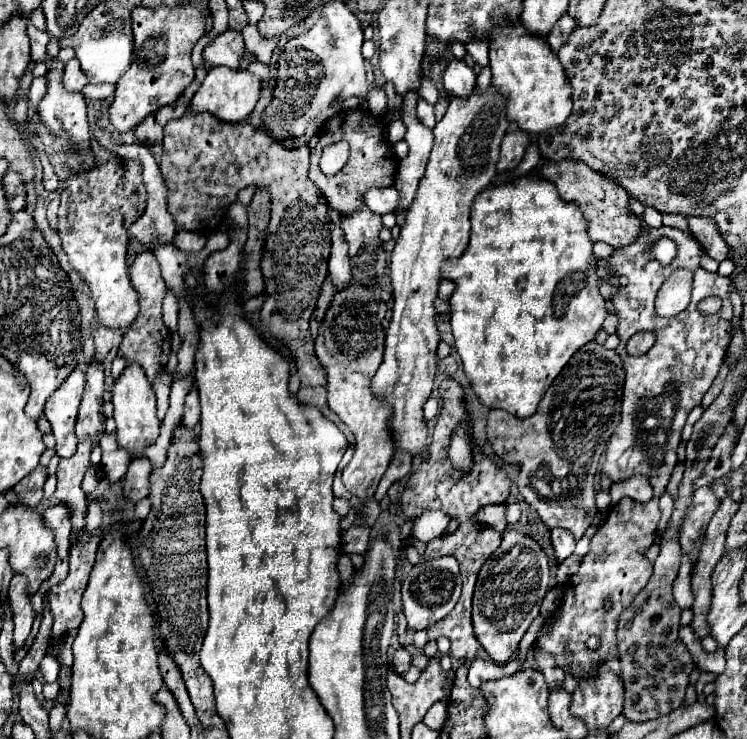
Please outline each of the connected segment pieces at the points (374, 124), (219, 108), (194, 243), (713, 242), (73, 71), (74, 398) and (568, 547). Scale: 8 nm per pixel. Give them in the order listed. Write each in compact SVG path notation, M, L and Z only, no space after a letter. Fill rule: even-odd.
M353 108L353 110L341 110L339 114L335 114L333 118L329 118L321 130L319 130L319 142L317 146L311 150L311 166L309 166L309 180L323 192L323 196L327 198L329 206L335 208L341 214L349 214L357 208L363 206L361 196L369 190L369 188L387 188L393 186L395 182L395 174L397 174L397 166L399 166L399 158L395 156L395 152L391 150L391 144L387 140L385 134L385 114L373 114L367 108ZM335 142L349 142L351 146L351 156L349 162L345 164L345 168L341 172L337 172L335 176L325 176L319 170L319 158L325 146L335 144Z
M217 66L217 68L209 70L209 74L205 76L201 88L195 92L195 96L189 104L189 110L191 112L209 112L223 122L243 122L255 108L255 104L259 100L259 92L261 92L259 76L245 72L245 70L231 70L227 66Z
M177 228L177 234L173 238L173 246L183 252L199 252L205 246L205 242L205 236L199 236L195 232L183 232L183 228Z
M689 216L689 226L691 232L695 236L695 240L699 240L701 248L717 262L725 260L729 256L729 246L725 244L723 236L717 232L715 224L709 218L697 218L697 216Z
M69 60L67 62L67 68L65 68L65 74L63 74L63 86L67 90L73 90L73 92L81 92L83 86L87 84L87 76L83 76L81 68L79 68L79 60Z
M75 368L71 376L53 392L53 396L45 404L45 416L53 428L57 438L57 456L69 458L77 450L75 438L75 420L79 412L79 402L85 388L85 372Z
M563 528L551 530L551 542L553 542L553 552L559 564L565 562L575 550L575 538L571 538L571 534Z

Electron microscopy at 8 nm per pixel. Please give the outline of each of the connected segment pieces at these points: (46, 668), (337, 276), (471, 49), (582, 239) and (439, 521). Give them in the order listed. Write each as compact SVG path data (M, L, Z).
M45 654L43 660L41 660L39 670L41 670L43 680L57 680L57 670L59 670L59 662L57 662L57 658L51 656L51 654Z
M331 222L331 256L329 256L329 276L333 286L341 290L351 280L351 266L349 266L349 248L343 240L343 230Z
M471 40L471 44L465 44L465 48L473 56L475 62L479 62L481 66L487 66L489 64L489 58L487 58L489 46L487 44L479 44L479 40Z
M535 172L519 176L519 178L509 178L505 182L493 182L489 184L473 202L471 206L471 240L469 246L465 248L463 256L455 262L447 262L443 266L443 278L455 282L455 292L451 296L451 330L455 336L455 348L463 360L463 370L467 378L473 384L473 390L477 392L479 400L489 406L489 408L503 408L519 418L527 418L537 410L539 400L543 398L545 390L551 386L551 380L559 376L561 368L567 366L571 356L583 346L595 340L597 332L603 328L603 322L607 318L607 308L605 300L597 290L597 258L593 256L593 240L587 236L587 220L583 212L579 212L577 204L567 204L565 200L559 198L555 184L549 180L543 180Z
M433 510L433 512L425 512L419 518L413 520L413 528L411 528L411 536L419 542L429 542L433 538L443 536L447 524L449 524L449 514L443 510Z

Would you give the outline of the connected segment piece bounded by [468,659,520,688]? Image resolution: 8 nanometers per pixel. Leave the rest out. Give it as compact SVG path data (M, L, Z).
M475 659L468 671L468 681L474 688L479 688L483 681L510 676L520 669L516 659L504 665L497 665L492 661Z

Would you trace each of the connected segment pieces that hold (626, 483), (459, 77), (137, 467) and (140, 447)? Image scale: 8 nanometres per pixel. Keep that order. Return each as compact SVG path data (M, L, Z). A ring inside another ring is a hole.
M637 474L627 480L615 482L611 486L611 498L613 498L613 504L618 503L621 498L631 498L635 502L649 502L653 498L653 488L647 476Z
M453 58L453 60L447 64L445 76L443 76L443 84L445 84L445 90L447 90L451 96L467 98L467 96L473 92L473 88L475 88L475 80L477 80L477 74L475 74L475 70L469 66L469 62Z
M139 456L139 460L131 460L129 470L125 474L125 496L133 502L139 502L147 498L149 492L149 476L151 476L151 462L145 456Z
M127 364L121 376L113 384L113 406L115 406L115 422L117 422L117 444L127 450L131 456L145 454L145 448L151 446L159 436L159 420L155 414L155 392L139 364Z

